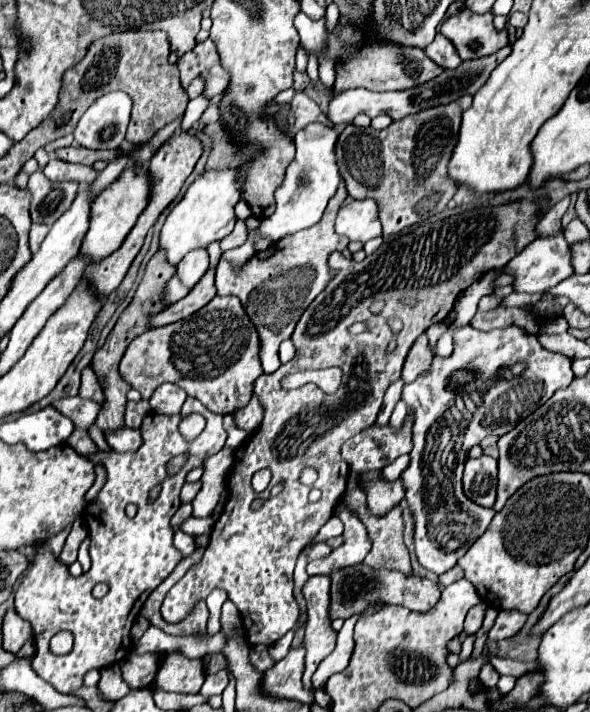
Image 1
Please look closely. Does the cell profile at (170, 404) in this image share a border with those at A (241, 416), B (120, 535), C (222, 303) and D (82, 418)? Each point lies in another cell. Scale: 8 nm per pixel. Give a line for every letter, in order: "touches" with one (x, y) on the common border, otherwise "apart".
A: apart
B: touches (171, 413)
C: touches (169, 382)
D: apart

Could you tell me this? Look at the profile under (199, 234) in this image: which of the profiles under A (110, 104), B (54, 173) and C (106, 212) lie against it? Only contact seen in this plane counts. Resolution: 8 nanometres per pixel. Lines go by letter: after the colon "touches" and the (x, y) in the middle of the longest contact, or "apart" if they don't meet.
A: apart
B: apart
C: apart

